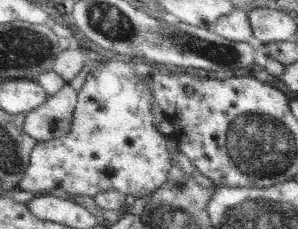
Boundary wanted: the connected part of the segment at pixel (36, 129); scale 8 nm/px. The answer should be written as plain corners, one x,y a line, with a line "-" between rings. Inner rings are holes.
69,82
65,83
65,86
56,95
48,96
43,107
37,108
37,111
28,114
28,119
26,120
28,134
38,142
55,140
66,136
73,129
74,113
78,108
78,99
79,92

